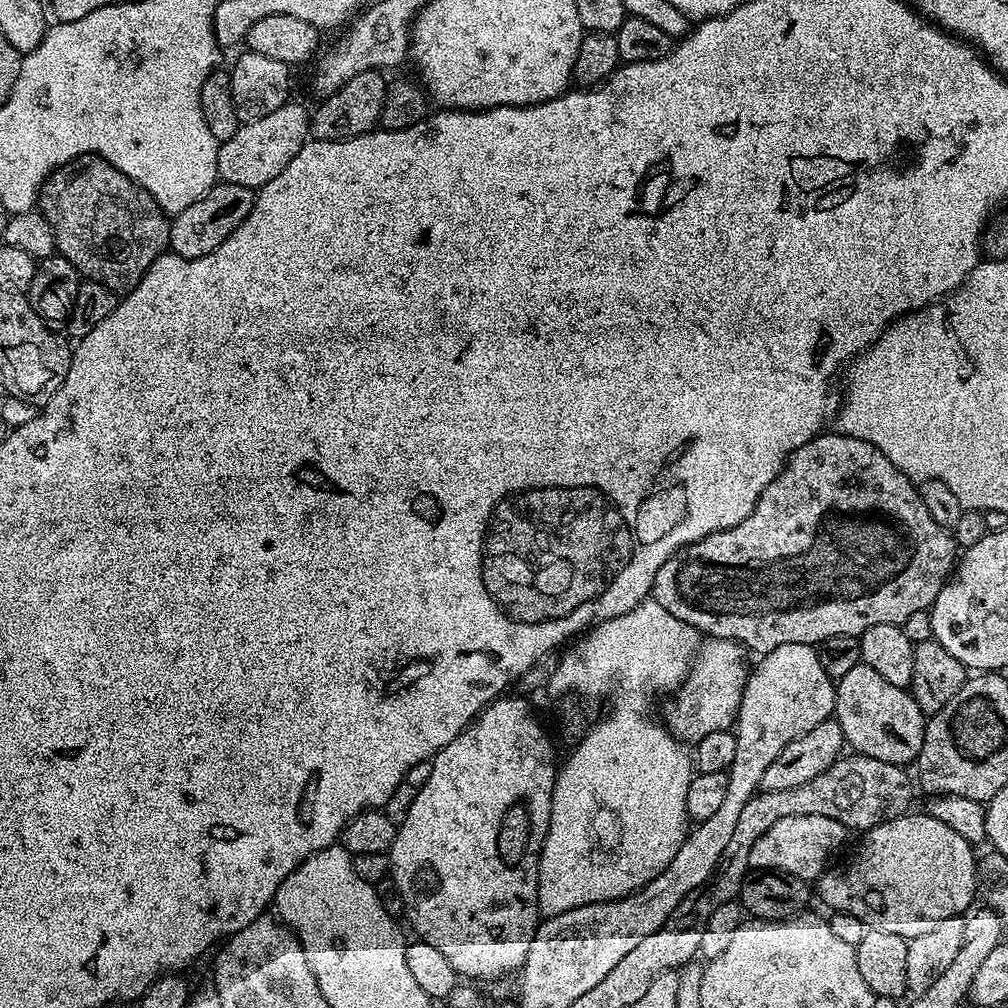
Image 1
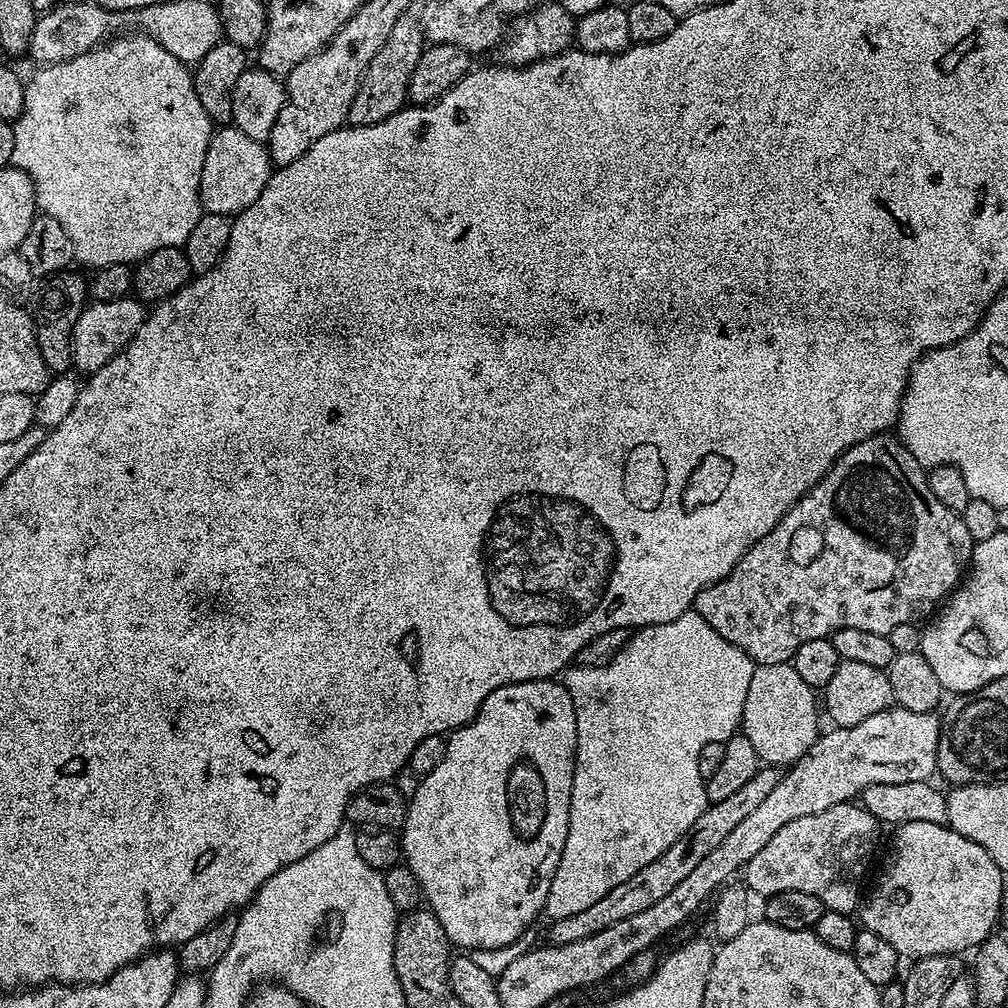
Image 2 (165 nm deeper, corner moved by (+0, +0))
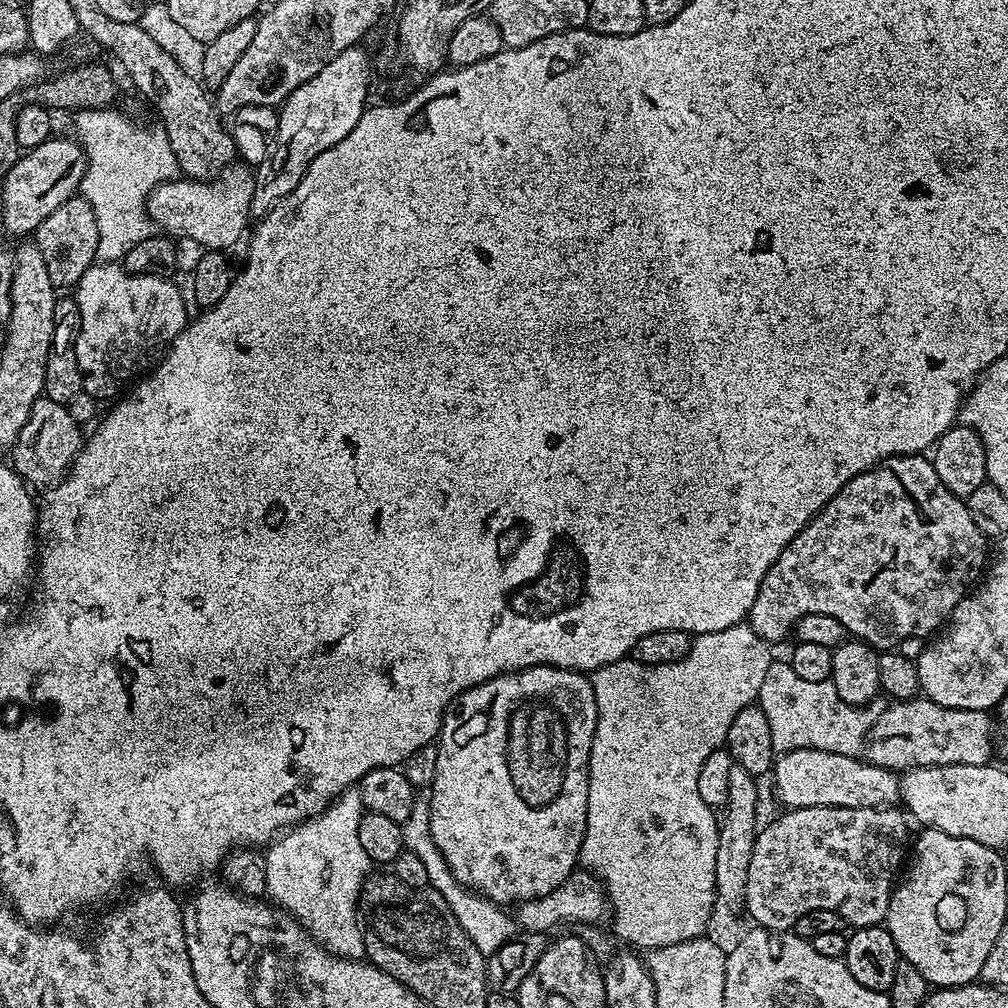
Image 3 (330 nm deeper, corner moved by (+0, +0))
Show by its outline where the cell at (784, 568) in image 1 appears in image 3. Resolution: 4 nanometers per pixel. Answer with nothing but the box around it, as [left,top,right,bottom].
[747,455,990,650]

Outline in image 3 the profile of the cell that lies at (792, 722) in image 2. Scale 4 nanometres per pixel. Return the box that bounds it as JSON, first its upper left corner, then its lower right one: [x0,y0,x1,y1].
[758,662,874,757]

